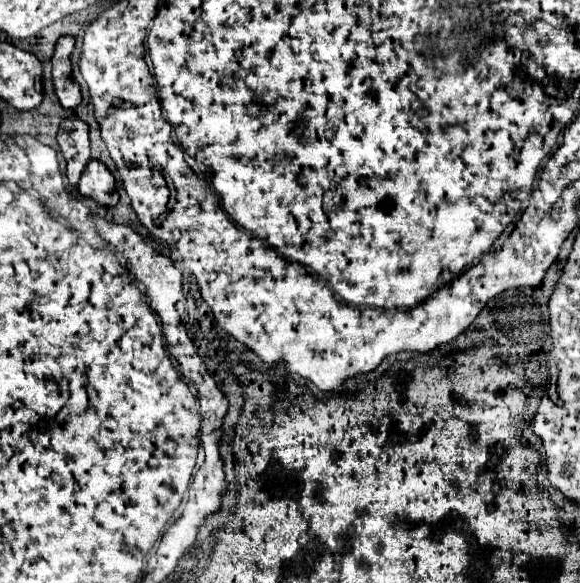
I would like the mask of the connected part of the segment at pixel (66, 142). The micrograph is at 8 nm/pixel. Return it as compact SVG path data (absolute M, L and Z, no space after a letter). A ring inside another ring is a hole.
M67 117L61 121L57 143L67 161L67 179L71 187L77 187L83 169L91 161L89 153L89 125L77 117Z

